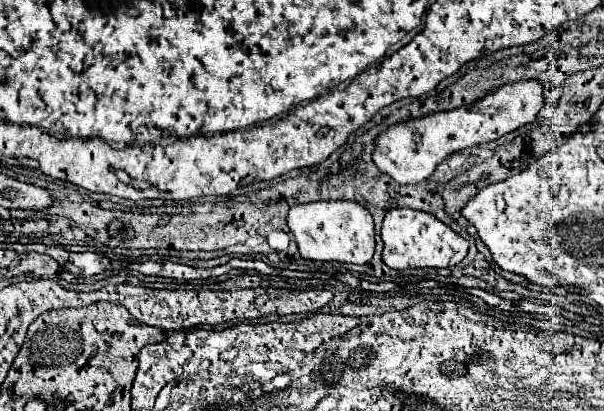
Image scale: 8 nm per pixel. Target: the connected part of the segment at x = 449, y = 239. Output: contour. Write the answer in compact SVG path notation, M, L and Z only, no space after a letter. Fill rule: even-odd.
M392 208L382 220L382 260L394 270L406 268L450 268L466 258L468 242L458 236L444 222L428 216L426 212L416 212L412 208Z

